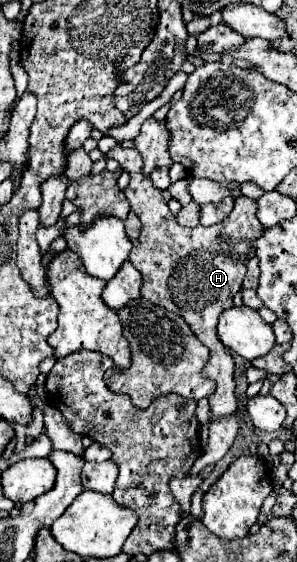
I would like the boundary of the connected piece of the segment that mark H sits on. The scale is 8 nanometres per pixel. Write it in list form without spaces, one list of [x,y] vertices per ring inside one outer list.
[[[116,146],[106,156],[114,158],[120,168],[130,172],[130,184],[124,194],[142,222],[142,232],[138,238],[140,246],[132,248],[130,252],[130,262],[142,272],[140,296],[180,314],[194,336],[210,350],[202,374],[216,382],[216,392],[208,398],[212,418],[228,416],[238,408],[234,396],[234,358],[220,344],[216,336],[216,324],[220,312],[232,308],[232,298],[242,288],[242,280],[246,276],[246,260],[256,254],[254,240],[262,232],[262,224],[256,218],[256,202],[240,194],[234,198],[230,216],[222,222],[214,226],[184,228],[170,214],[168,204],[162,200],[162,190],[154,188],[150,178],[140,176],[142,160],[134,148]]]

